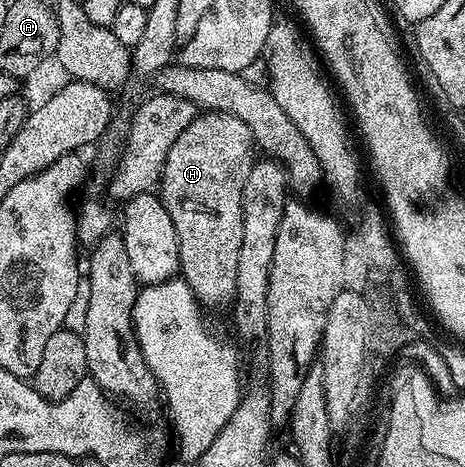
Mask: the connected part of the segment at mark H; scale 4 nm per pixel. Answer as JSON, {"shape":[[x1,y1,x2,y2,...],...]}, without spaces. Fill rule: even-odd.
{"shape":[[222,112,200,113,191,121,189,128,185,128,185,132,177,136,173,148,169,148,163,177,157,190,169,212,169,220,173,220,173,228,177,228,179,274,187,281,196,300,204,307,230,307,234,303,237,288,237,252,241,252,243,227,241,188,245,188,245,180,249,180,249,172,256,161,257,147,253,132,249,132,249,127,237,120,237,116]]}

